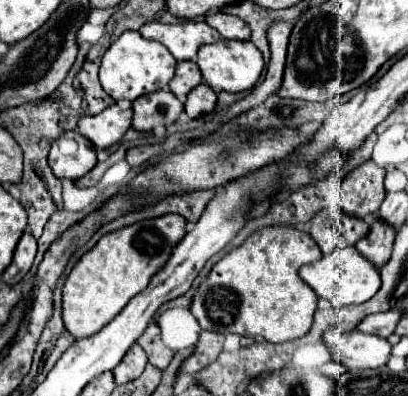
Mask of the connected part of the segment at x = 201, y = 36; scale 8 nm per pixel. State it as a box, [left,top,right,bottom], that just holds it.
[139,21,221,61]

